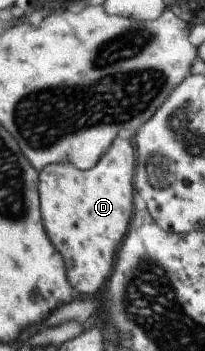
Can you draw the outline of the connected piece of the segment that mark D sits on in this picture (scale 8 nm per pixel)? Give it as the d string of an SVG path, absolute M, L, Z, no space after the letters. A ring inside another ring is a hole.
M117 137L91 171L79 171L69 163L49 165L45 171L39 171L37 191L43 227L65 263L71 287L79 295L99 291L112 271L116 251L134 212L133 163L133 147Z

